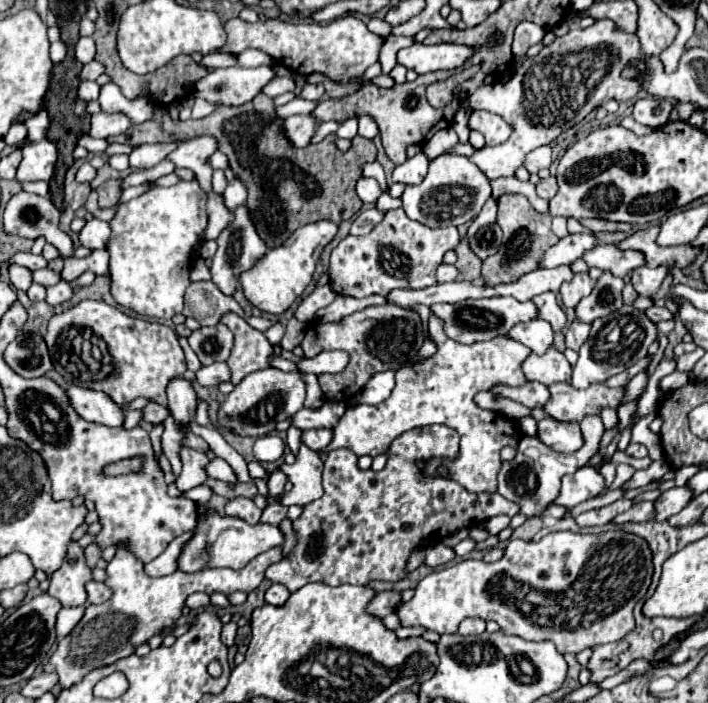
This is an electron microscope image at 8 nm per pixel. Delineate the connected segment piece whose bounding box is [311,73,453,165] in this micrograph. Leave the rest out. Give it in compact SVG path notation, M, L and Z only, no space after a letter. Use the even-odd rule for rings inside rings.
M431 73L427 75L419 75L413 83L403 83L403 85L393 85L391 89L381 89L373 83L365 85L361 91L343 97L343 99L321 99L317 103L317 107L311 111L313 119L317 123L325 123L325 121L347 121L349 117L363 117L369 115L373 117L373 121L377 121L379 127L379 135L385 147L387 157L399 165L405 161L405 149L409 145L423 145L427 143L441 127L447 127L447 117L451 123L451 109L435 109L429 105L429 101L425 99L425 87L431 83Z

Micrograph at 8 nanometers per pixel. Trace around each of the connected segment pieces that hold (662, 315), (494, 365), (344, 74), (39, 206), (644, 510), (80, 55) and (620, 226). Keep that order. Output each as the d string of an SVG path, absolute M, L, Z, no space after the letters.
M649 307L649 309L645 309L645 315L653 321L653 323L659 323L659 321L663 321L663 319L673 319L673 315L665 309L665 307Z
M431 315L431 319L429 319L429 331L431 331L431 337L437 343L437 353L433 357L429 357L429 359L423 359L423 361L417 361L417 363L411 363L411 365L405 365L403 369L399 369L393 393L385 401L381 401L377 405L361 405L361 403L347 405L345 415L331 429L331 433L333 433L331 443L325 449L319 449L317 453L329 453L333 449L347 447L357 457L361 457L361 455L375 457L375 455L387 453L389 445L393 443L393 439L399 437L401 433L409 431L409 429L423 427L423 425L447 425L447 427L451 427L451 429L455 429L459 433L459 455L455 459L430 459L426 461L426 465L423 467L425 477L429 477L429 479L441 477L441 473L437 473L437 469L445 467L447 473L449 473L449 479L461 483L467 491L471 491L471 493L495 493L497 491L497 473L501 469L499 451L505 445L517 447L517 443L521 439L521 431L517 429L517 425L511 419L503 417L501 413L479 409L475 405L473 397L479 391L491 389L497 383L505 383L505 385L511 385L511 387L519 387L519 385L527 383L527 379L525 379L523 371L521 371L521 365L527 359L527 355L531 353L531 349L521 345L519 341L511 341L507 337L495 337L495 339L481 341L481 343L461 345L461 343L457 343L457 341L453 341L453 339L449 339L445 335L443 321L437 319L435 315Z
M341 17L331 23L287 23L279 19L267 19L257 23L247 23L241 19L229 19L225 25L227 31L227 43L219 49L221 53L239 55L241 51L255 47L271 55L279 65L291 69L297 75L309 75L309 73L323 73L335 83L345 85L353 77L361 77L369 65L373 65L379 57L379 49L383 45L383 39L367 29L367 25L353 17Z
M25 191L15 193L5 207L3 229L9 235L27 239L45 237L63 257L73 255L71 237L59 229L59 209L47 197Z
M643 501L643 503L633 505L629 511L617 515L617 517L613 519L613 523L621 525L621 523L629 523L629 521L633 521L633 523L651 521L651 519L653 519L653 513L655 513L655 511L653 511L653 503L651 503L651 501Z
M81 37L75 47L75 57L81 63L89 63L95 57L95 41L91 37Z
M583 219L581 225L593 233L597 233L597 231L631 231L629 223L613 223L613 221L605 221L605 219Z

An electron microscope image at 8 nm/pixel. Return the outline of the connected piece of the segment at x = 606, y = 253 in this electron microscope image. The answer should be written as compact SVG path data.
M597 245L583 259L589 267L611 271L615 277L625 277L629 271L645 265L645 257L639 251L621 251L617 245Z

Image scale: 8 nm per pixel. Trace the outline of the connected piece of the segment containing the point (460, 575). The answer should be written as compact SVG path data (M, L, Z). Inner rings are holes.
M555 531L541 541L511 539L503 559L485 563L479 559L465 559L453 567L435 571L419 581L415 595L405 603L397 615L401 627L421 625L439 635L457 633L457 627L467 617L481 617L497 621L499 627L527 641L553 641L559 653L579 653L587 647L623 639L635 629L633 607L645 597L653 575L651 551L645 541L625 531L607 531L601 535L583 535L571 531Z

